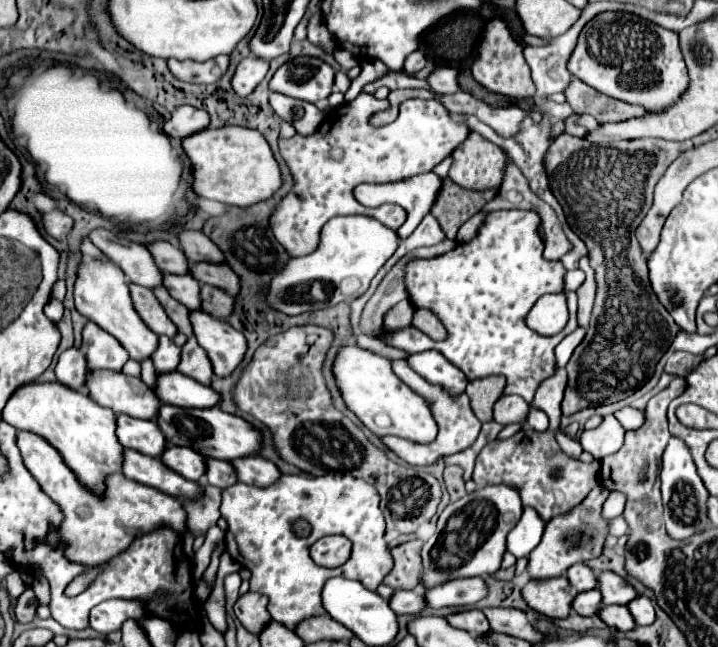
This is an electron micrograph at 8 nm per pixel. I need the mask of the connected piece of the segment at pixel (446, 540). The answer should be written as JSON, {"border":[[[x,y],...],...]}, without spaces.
{"border":[[[483,486],[451,502],[437,520],[435,534],[423,544],[423,586],[431,588],[443,580],[495,574],[505,554],[505,536],[519,522],[521,496],[507,486]]]}

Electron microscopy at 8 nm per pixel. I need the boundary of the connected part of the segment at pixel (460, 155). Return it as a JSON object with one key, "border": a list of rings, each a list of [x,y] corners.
{"border":[[[471,132],[453,152],[449,178],[469,190],[495,188],[503,182],[503,168],[503,150],[477,132]]]}

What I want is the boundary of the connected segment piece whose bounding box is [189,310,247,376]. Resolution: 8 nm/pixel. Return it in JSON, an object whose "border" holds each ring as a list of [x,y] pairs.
{"border":[[[191,310],[189,320],[199,346],[207,352],[213,364],[213,372],[217,376],[229,376],[231,370],[235,370],[243,360],[247,350],[245,336],[203,310]]]}

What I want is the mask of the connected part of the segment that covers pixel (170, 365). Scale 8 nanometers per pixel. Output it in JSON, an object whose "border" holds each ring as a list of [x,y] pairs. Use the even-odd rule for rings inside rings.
{"border":[[[159,336],[157,350],[151,354],[155,370],[157,372],[173,372],[179,364],[179,352],[181,352],[181,348],[175,346],[171,338]]]}

